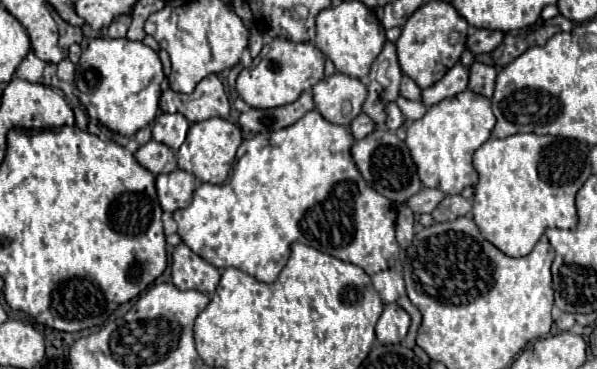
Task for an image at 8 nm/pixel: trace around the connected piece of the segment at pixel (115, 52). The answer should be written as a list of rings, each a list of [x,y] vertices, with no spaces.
[[[93,39],[83,51],[77,69],[75,69],[75,93],[90,119],[97,120],[101,125],[109,127],[121,135],[135,135],[147,123],[151,123],[159,109],[161,97],[161,81],[165,79],[161,69],[159,55],[141,41],[129,39]]]

